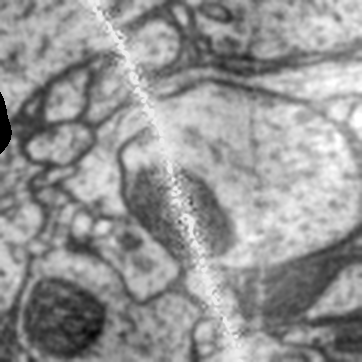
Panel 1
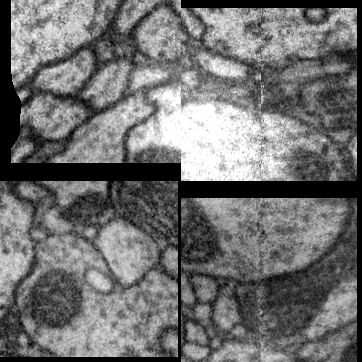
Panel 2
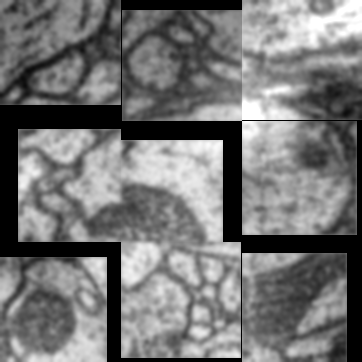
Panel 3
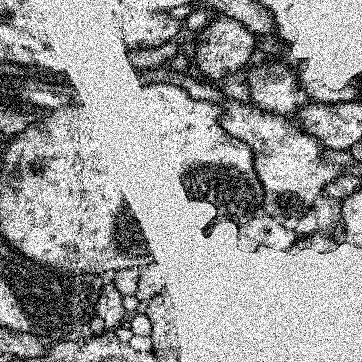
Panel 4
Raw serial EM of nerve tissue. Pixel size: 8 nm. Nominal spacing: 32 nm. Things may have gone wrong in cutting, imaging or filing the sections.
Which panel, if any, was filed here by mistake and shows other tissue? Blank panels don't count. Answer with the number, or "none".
none

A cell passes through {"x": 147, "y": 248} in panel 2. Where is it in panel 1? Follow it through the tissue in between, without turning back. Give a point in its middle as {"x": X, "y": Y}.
{"x": 149, "y": 267}

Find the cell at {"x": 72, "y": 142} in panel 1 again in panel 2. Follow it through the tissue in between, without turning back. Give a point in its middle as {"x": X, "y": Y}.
{"x": 51, "y": 118}

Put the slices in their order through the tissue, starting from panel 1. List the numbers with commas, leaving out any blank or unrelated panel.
1, 4, 3, 2

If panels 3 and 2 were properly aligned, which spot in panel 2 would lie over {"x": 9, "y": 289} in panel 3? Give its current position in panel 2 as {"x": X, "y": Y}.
{"x": 21, "y": 269}

